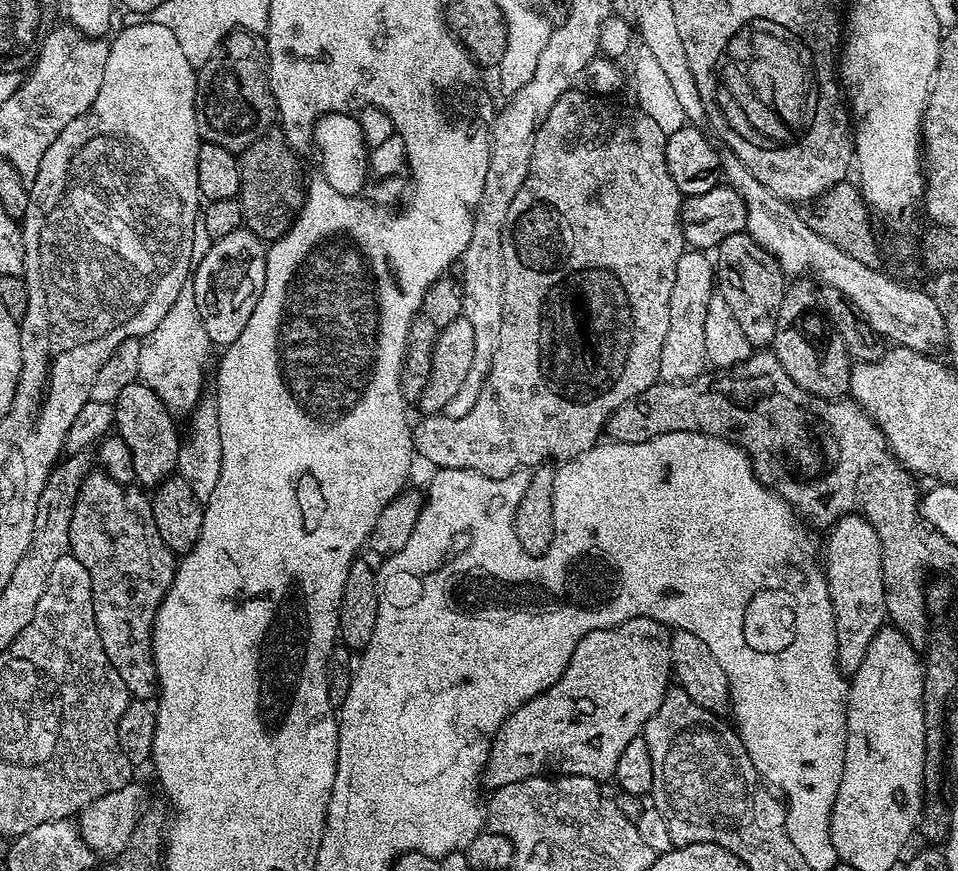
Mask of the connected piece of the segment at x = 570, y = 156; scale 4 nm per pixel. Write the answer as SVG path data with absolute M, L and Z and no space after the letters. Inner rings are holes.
M569 90L563 92L560 96L560 100L554 102L550 114L546 114L546 118L541 122L540 129L536 131L536 137L534 138L534 154L530 158L530 170L526 174L526 182L522 186L522 190L518 190L518 194L514 194L514 202L510 202L510 211L506 214L506 226L502 230L502 262L504 263L502 330L498 334L498 342L496 343L496 349L492 355L488 377L482 386L482 394L478 394L478 402L474 402L474 410L470 410L470 414L462 414L462 418L450 418L443 414L437 414L434 416L424 416L420 418L420 421L415 421L412 429L412 447L415 455L419 457L419 459L421 456L426 463L432 464L431 467L433 469L465 468L466 470L474 470L483 476L501 480L507 476L512 476L518 471L532 470L537 466L544 466L552 462L548 460L556 460L555 462L572 460L578 454L582 454L586 450L593 448L601 437L605 435L610 414L614 414L614 410L618 410L618 406L630 402L630 398L642 394L642 390L646 390L650 385L660 380L662 342L666 342L666 330L670 326L670 293L674 291L674 270L678 270L678 258L682 258L682 254L686 250L683 226L680 224L682 197L678 190L678 186L674 186L674 178L670 178L670 170L666 166L666 142L668 138L664 131L662 131L646 113L640 111L639 107L631 106L632 108L619 108L618 105L611 104L611 102L608 101L611 99L601 98L591 91L576 91L577 90Z

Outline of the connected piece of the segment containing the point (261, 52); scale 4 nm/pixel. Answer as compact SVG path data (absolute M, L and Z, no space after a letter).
M243 30L229 32L196 74L196 121L201 137L207 143L239 154L269 131L276 119L276 100L268 81L265 37Z

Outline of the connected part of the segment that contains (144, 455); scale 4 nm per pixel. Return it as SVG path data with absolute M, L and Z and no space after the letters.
M137 382L123 388L114 407L114 432L122 438L122 442L126 442L126 446L130 446L130 454L134 458L135 483L140 486L155 486L167 476L173 475L176 472L182 436L179 431L176 433L173 413L168 411L158 394L154 394L150 386Z

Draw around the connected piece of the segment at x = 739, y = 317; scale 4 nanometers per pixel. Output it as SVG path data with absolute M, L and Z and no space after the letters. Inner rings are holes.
M747 231L730 234L714 249L714 276L718 281L718 295L726 298L742 334L752 343L753 349L764 350L771 345L778 318L778 306L786 287L784 271L770 254Z

